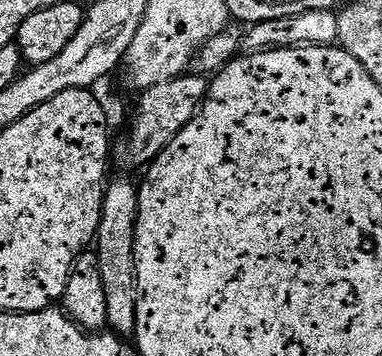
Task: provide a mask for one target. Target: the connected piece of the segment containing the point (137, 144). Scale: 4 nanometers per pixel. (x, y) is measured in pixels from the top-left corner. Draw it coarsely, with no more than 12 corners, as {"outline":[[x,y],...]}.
{"outline":[[183,75],[149,89],[114,145],[124,168],[151,165],[191,123],[209,82]]}

